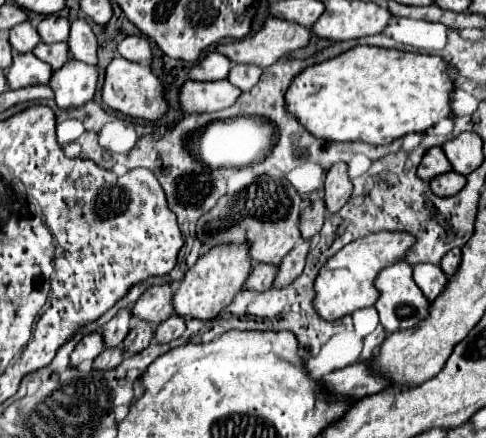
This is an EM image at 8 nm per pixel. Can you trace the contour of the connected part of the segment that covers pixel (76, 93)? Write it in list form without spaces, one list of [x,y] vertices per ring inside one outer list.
[[[72,58],[70,62],[66,62],[66,66],[54,70],[48,86],[54,90],[56,104],[60,108],[74,108],[94,98],[96,80],[98,80],[96,66],[82,64]]]

